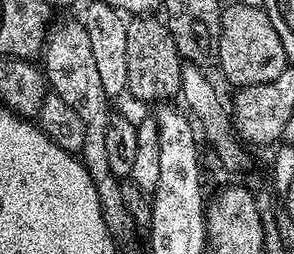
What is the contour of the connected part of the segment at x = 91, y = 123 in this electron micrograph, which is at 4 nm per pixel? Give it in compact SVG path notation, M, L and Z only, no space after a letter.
M61 18L48 27L47 38L41 53L41 64L47 78L50 91L66 103L78 115L85 125L85 144L79 153L87 173L93 178L97 188L98 201L101 202L102 217L111 235L122 238L135 228L132 214L125 206L125 198L121 194L120 179L113 175L109 167L109 156L106 153L105 135L111 117L111 97L102 88L102 79L98 74L93 50L90 49L89 34L80 19Z

